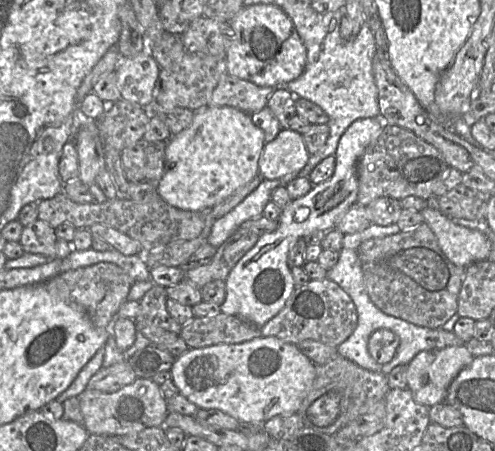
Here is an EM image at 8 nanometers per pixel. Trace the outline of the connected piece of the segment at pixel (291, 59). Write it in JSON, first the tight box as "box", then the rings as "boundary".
{"box":[227,4,307,88],"boundary":[[[255,4],[243,7],[230,21],[233,36],[227,51],[227,72],[261,87],[285,88],[306,67],[307,49],[292,20],[278,6]]]}

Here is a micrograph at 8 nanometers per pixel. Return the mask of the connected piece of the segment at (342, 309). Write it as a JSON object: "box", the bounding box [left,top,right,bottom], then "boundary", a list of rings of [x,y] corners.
{"box":[260,278,357,348],"boundary":[[[325,278],[309,280],[295,288],[283,309],[260,331],[262,337],[276,337],[295,345],[304,340],[316,340],[337,348],[354,332],[357,321],[357,310],[351,297],[336,282]]]}

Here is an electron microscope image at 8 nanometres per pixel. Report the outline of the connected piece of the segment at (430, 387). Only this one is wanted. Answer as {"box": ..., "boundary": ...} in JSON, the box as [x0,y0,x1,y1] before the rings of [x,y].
{"box":[407,345,474,407],"boundary":[[[466,345],[421,351],[407,364],[407,388],[419,404],[432,407],[443,403],[453,379],[461,370],[469,366],[473,359],[474,356]]]}

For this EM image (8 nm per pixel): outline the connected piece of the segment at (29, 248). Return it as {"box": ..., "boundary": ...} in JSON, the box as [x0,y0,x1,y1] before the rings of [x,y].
{"box":[19,219,57,259],"boundary":[[[37,219],[23,227],[19,243],[24,252],[45,255],[55,259],[57,236],[55,229],[48,223]]]}

